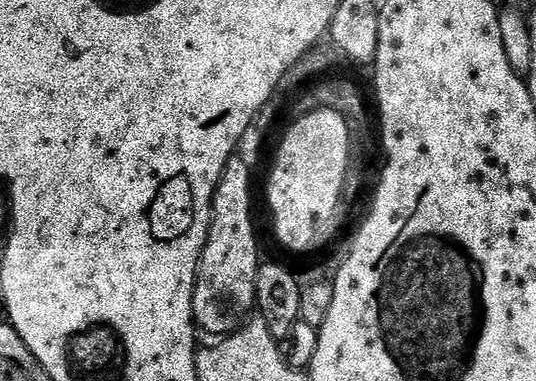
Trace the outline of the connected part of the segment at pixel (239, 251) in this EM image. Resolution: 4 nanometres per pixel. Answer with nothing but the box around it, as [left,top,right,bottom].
[192,156,262,336]

